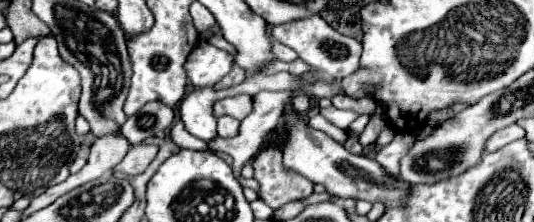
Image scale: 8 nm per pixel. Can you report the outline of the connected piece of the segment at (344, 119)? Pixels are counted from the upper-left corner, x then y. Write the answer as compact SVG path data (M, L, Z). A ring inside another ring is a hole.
M328 107L328 109L322 109L322 113L320 113L322 117L326 117L332 125L336 125L336 127L340 127L340 129L348 129L350 127L350 123L358 117L358 113L354 113L354 111L332 111L332 107Z

